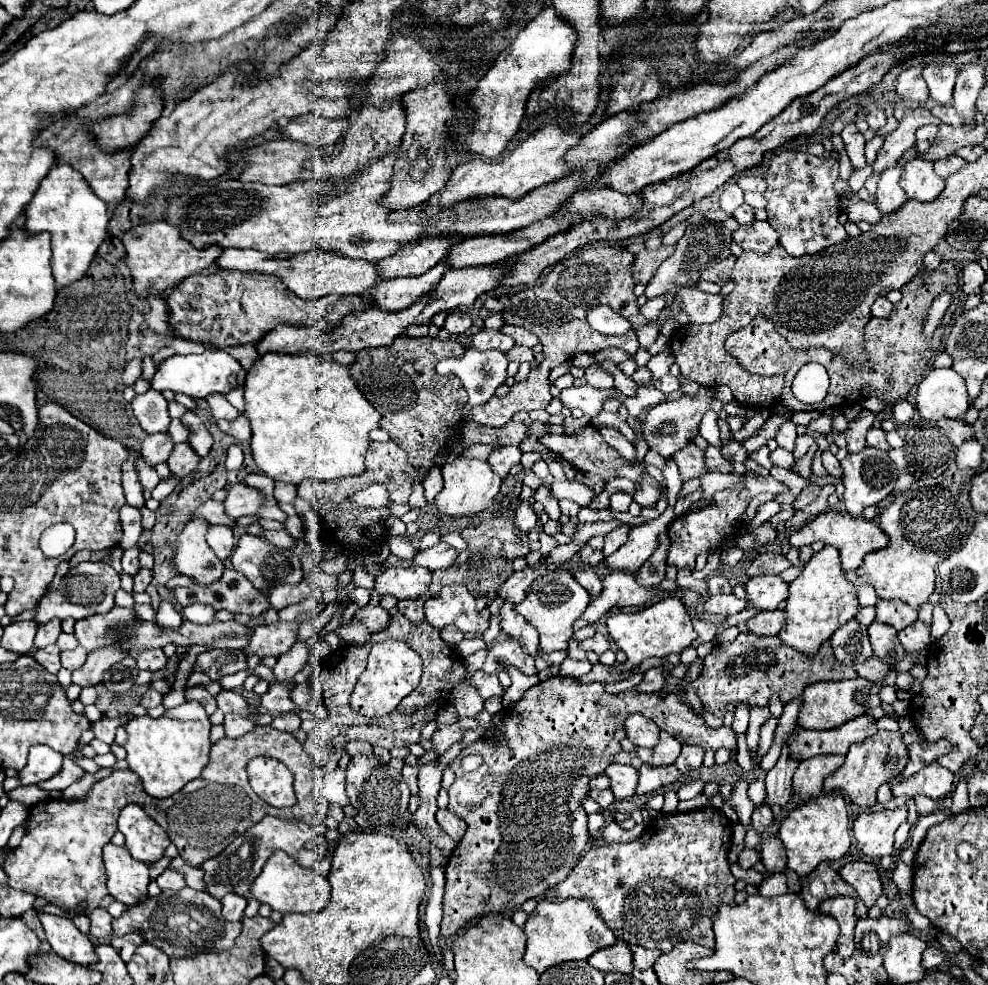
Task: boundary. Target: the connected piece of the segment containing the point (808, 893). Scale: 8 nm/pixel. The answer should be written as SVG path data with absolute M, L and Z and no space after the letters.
M821 863L821 865L817 865L817 869L809 877L803 879L801 897L805 901L805 905L807 905L807 909L815 911L821 901L825 901L825 899L829 899L833 895L835 897L837 895L855 897L855 901L857 901L857 911L855 911L857 917L859 919L867 917L869 907L859 899L859 895L855 893L855 889L849 883L845 883L839 877L839 873L835 869L831 869L829 863Z

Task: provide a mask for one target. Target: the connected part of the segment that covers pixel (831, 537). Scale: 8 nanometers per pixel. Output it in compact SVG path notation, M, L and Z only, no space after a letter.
M825 511L825 513L817 515L809 525L805 525L799 531L795 531L789 537L789 541L791 541L793 547L811 545L815 541L823 541L825 545L833 545L841 553L841 565L843 565L843 569L845 571L851 571L851 569L859 569L859 565L861 565L861 561L863 561L863 557L867 553L877 551L877 549L883 549L889 543L889 537L873 521L867 521L863 517L853 519L847 511L837 511L837 513L835 511Z

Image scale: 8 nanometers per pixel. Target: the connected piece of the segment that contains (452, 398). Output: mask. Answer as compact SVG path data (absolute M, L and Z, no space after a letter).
M399 335L389 347L363 349L357 353L355 363L349 365L349 375L365 395L365 399L383 415L381 429L391 435L391 441L401 445L409 463L419 471L418 480L409 497L411 507L423 507L427 501L422 484L423 475L433 467L433 459L445 451L449 439L463 423L457 401L467 401L465 389L455 375L437 375L435 365L447 357L461 357L463 345L455 339L439 341L431 337L405 337Z

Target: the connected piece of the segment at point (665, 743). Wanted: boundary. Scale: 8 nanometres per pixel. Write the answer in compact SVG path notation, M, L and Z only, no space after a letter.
M661 731L659 743L653 747L653 755L647 759L647 763L649 763L649 767L673 765L679 753L681 753L681 743L673 735Z

